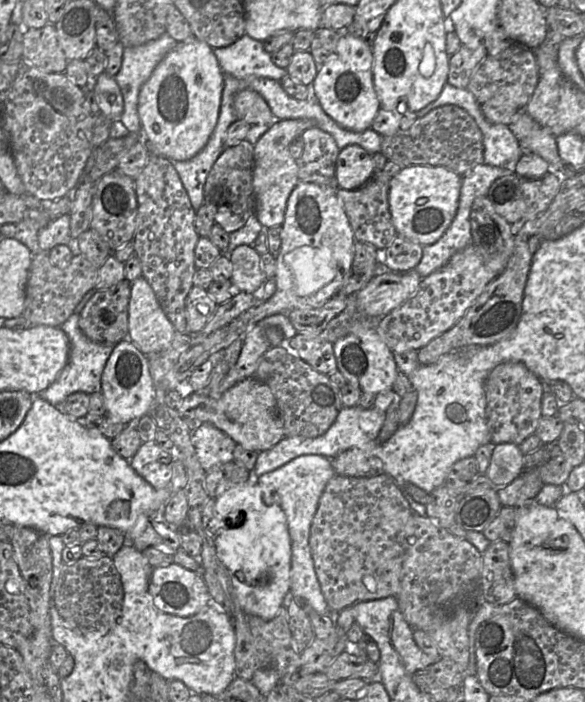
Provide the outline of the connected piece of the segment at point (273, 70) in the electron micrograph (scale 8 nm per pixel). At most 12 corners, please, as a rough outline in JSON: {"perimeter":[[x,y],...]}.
{"perimeter":[[246,33],[213,48],[222,71],[239,79],[280,81],[263,41]]}

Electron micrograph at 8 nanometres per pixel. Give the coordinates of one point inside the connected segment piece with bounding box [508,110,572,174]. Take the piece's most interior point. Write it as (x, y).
(532, 137)

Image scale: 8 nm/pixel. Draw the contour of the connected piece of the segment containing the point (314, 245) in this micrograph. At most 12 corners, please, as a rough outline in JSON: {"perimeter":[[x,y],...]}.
{"perimeter":[[299,181],[276,292],[184,352],[169,392],[265,317],[339,293],[354,234],[334,190]]}

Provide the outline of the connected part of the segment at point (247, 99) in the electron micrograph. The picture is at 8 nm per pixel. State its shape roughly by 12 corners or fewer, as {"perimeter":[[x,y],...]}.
{"perimeter":[[255,90],[234,98],[238,119],[250,125],[272,125],[277,119]]}

